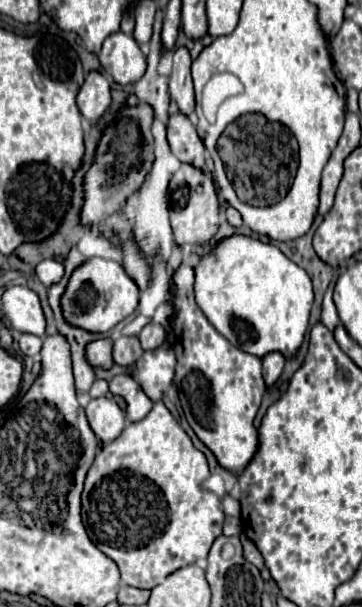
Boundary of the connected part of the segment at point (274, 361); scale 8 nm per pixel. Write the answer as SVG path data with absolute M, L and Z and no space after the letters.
M272 351L262 359L262 363L264 363L264 381L266 381L266 385L272 385L272 383L278 381L278 377L280 377L280 373L284 369L286 357L282 353L278 353L278 351Z

